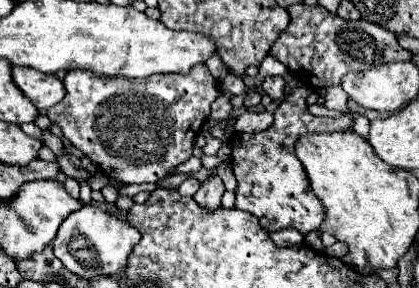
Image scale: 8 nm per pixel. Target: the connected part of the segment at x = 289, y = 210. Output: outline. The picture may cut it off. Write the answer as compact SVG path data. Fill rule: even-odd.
M295 88L275 110L273 124L259 134L233 134L231 136L231 168L237 178L235 206L253 214L267 232L295 228L301 234L317 230L325 218L323 204L315 198L309 178L295 156L295 140L307 132L335 132L351 128L353 120L349 116L323 118L311 116L305 98L311 90L301 92Z

